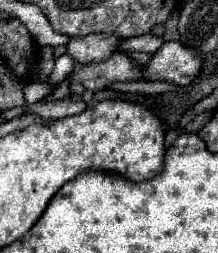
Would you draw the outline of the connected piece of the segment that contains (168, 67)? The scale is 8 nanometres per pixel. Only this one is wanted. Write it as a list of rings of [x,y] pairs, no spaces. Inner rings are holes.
[[[177,41],[163,43],[151,61],[143,65],[145,81],[165,81],[173,85],[189,85],[199,73],[199,57],[191,49],[183,49]]]

